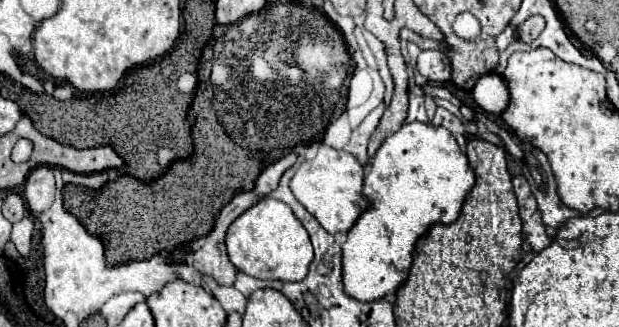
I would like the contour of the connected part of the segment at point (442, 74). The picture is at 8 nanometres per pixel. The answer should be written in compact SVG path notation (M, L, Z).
M421 51L417 57L417 69L429 81L451 81L451 61L443 51Z

